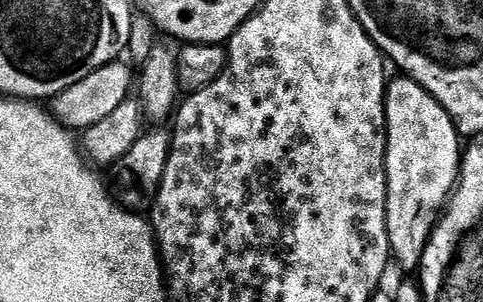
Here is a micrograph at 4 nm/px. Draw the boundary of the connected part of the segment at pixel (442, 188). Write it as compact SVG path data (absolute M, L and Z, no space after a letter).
M398 78L386 88L386 224L393 262L417 272L430 234L458 185L464 147L450 114L415 79Z

